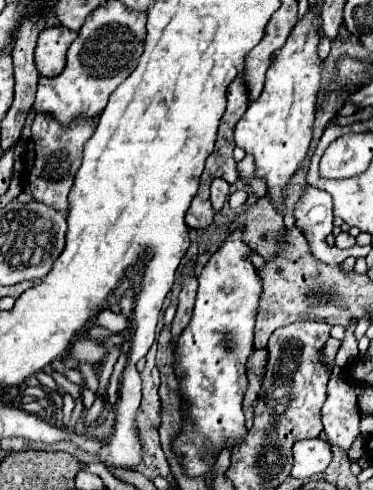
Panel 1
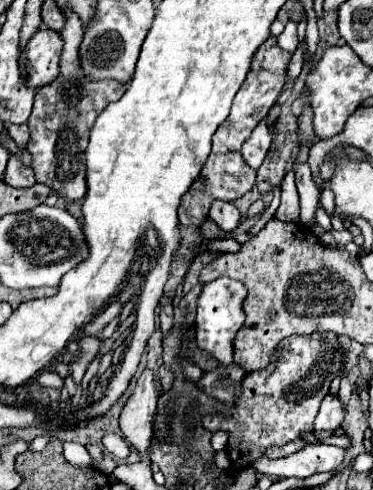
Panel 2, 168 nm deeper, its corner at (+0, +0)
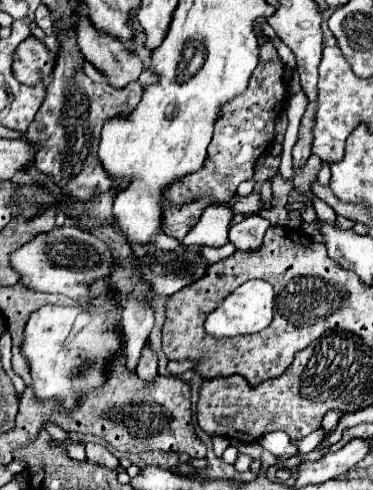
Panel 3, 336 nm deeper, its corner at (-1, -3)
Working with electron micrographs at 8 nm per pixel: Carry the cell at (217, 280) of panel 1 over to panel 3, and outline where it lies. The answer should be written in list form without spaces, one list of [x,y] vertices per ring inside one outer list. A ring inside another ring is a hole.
[[[250,280],[242,286],[238,286],[230,296],[226,296],[226,300],[206,318],[206,332],[216,338],[260,332],[270,324],[272,310],[274,310],[272,284],[268,284],[264,280]]]

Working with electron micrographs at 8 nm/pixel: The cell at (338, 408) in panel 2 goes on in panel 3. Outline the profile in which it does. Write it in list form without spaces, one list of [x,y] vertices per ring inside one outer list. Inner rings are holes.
[[[320,428],[320,430],[316,430],[316,432],[312,432],[312,434],[308,434],[306,438],[302,438],[302,440],[292,440],[292,444],[298,448],[298,452],[300,454],[308,454],[308,452],[312,452],[320,442],[322,442],[322,438],[324,438],[324,428]]]

